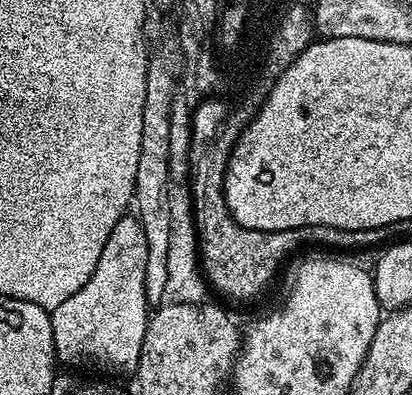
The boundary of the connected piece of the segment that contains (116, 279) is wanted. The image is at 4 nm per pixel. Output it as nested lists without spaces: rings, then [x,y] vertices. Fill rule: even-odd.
[[[125,214],[114,225],[110,237],[106,237],[102,257],[98,257],[90,281],[50,313],[54,349],[61,364],[69,363],[72,369],[93,367],[96,371],[135,372],[150,318],[150,304],[144,295],[147,256],[146,233],[142,233],[139,219],[135,214]]]

